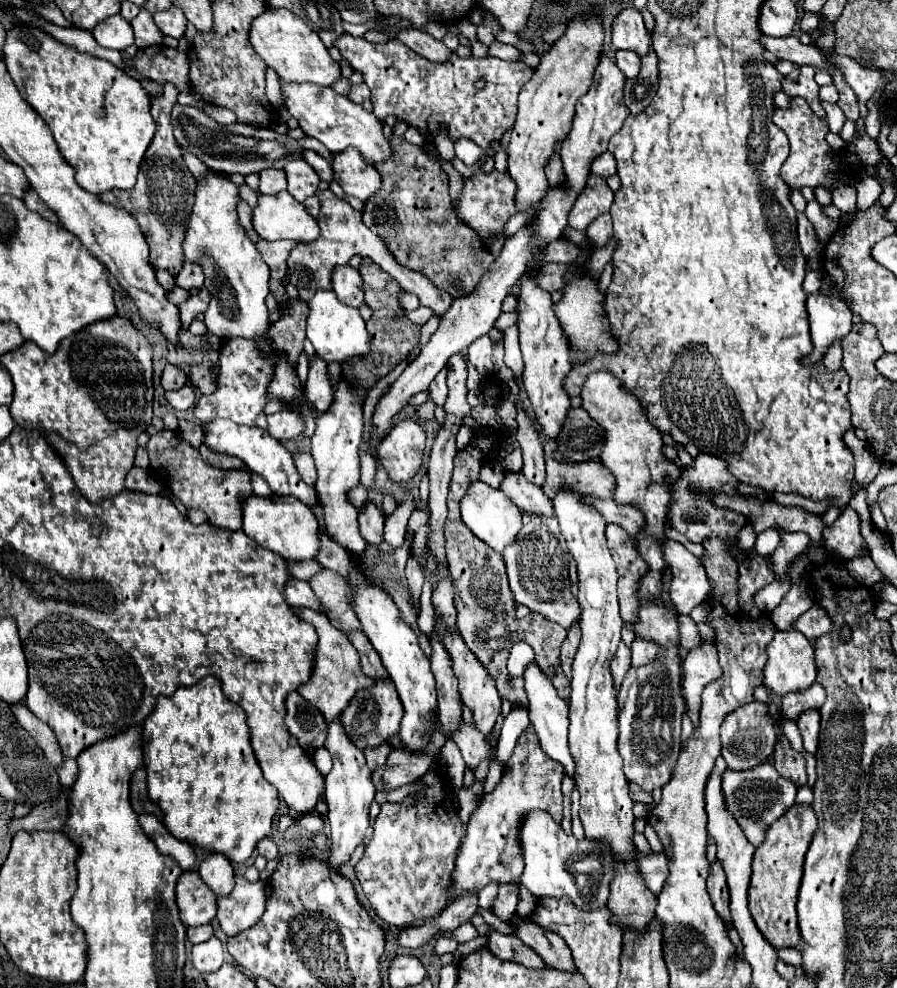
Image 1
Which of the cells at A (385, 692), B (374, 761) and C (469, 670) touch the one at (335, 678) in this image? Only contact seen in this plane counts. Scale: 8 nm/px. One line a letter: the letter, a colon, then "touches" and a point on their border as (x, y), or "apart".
A: touches (353, 697)
B: apart
C: apart

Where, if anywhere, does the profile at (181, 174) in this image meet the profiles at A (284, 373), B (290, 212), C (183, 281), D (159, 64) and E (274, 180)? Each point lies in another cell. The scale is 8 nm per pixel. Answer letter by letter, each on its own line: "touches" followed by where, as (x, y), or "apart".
A: touches (187, 219)
B: apart
C: touches (180, 269)
D: touches (172, 84)
E: apart

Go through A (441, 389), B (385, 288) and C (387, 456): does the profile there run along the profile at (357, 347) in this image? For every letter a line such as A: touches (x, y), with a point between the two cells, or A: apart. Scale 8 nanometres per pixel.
A: apart
B: touches (370, 346)
C: apart

